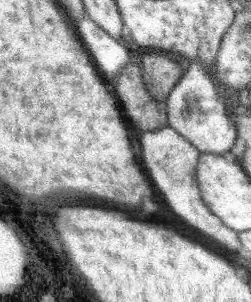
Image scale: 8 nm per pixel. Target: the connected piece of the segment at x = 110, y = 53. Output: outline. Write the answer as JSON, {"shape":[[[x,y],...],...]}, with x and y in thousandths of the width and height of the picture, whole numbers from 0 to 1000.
{"shape":[[[295,56],[303,93],[315,96],[319,123],[331,123],[335,149],[378,192],[382,215],[430,255],[438,275],[454,272],[518,202],[510,162],[494,162],[470,132],[438,123],[430,109],[394,86],[394,76],[367,73],[359,56]]]}

